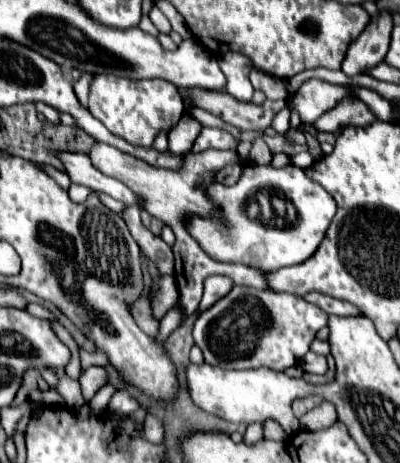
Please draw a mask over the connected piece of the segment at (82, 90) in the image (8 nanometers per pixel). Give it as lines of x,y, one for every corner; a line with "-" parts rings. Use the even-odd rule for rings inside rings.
84,72
84,74
80,76
80,80
74,82
74,92
76,92
80,104
86,106
86,108
88,108
88,92
90,92
90,82
92,82
92,78
94,78
94,74

